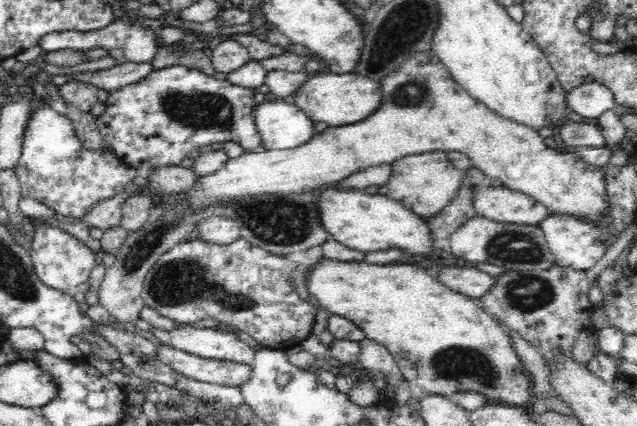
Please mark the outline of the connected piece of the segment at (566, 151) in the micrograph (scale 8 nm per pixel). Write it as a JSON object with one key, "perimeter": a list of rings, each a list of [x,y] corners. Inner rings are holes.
{"perimeter":[[[431,49],[417,51],[413,57],[401,63],[396,71],[379,80],[382,85],[382,106],[374,115],[359,123],[346,126],[328,127],[317,133],[303,146],[293,150],[266,151],[262,148],[246,152],[235,159],[229,158],[227,163],[215,173],[200,176],[197,183],[179,194],[177,199],[198,201],[198,205],[212,204],[213,201],[229,201],[249,199],[263,194],[297,193],[320,188],[351,173],[376,164],[393,164],[407,156],[427,154],[433,151],[459,151],[467,155],[473,167],[484,172],[488,179],[499,179],[505,187],[519,191],[535,199],[547,207],[551,214],[572,217],[581,222],[589,222],[600,229],[609,229],[613,225],[610,216],[610,194],[606,188],[605,166],[588,164],[571,148],[547,147],[544,138],[533,127],[527,124],[510,121],[490,111],[483,103],[470,97],[452,78],[441,60]]]}

